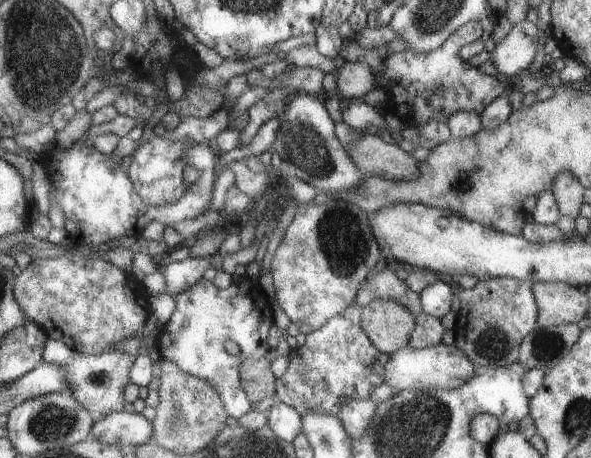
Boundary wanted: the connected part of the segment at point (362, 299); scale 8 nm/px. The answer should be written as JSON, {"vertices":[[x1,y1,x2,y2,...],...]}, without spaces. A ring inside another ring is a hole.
{"vertices":[[384,269,369,276,363,288,358,290,355,303,365,307,374,299,392,299,411,310,414,316,424,314,421,293,410,290,392,270]]}

